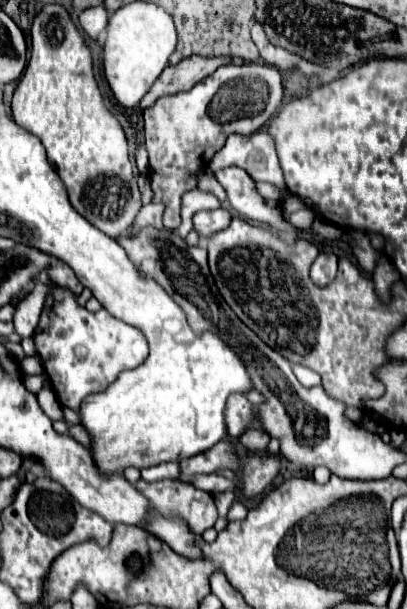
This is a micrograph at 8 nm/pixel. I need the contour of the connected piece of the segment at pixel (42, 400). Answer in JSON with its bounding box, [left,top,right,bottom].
[37,386,65,421]

